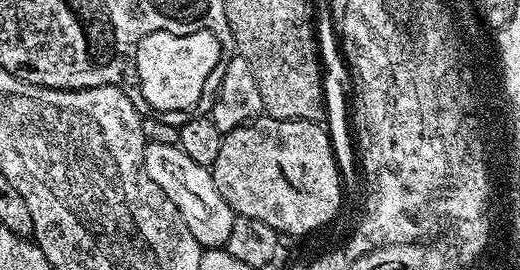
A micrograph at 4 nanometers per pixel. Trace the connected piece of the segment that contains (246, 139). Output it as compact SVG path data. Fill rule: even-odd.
M259 117L225 132L220 153L213 168L216 189L228 201L235 216L243 215L262 221L279 236L306 235L318 231L325 223L333 224L341 209L343 182L339 174L334 147L330 144L329 130L322 123L309 123L299 119L272 119Z

